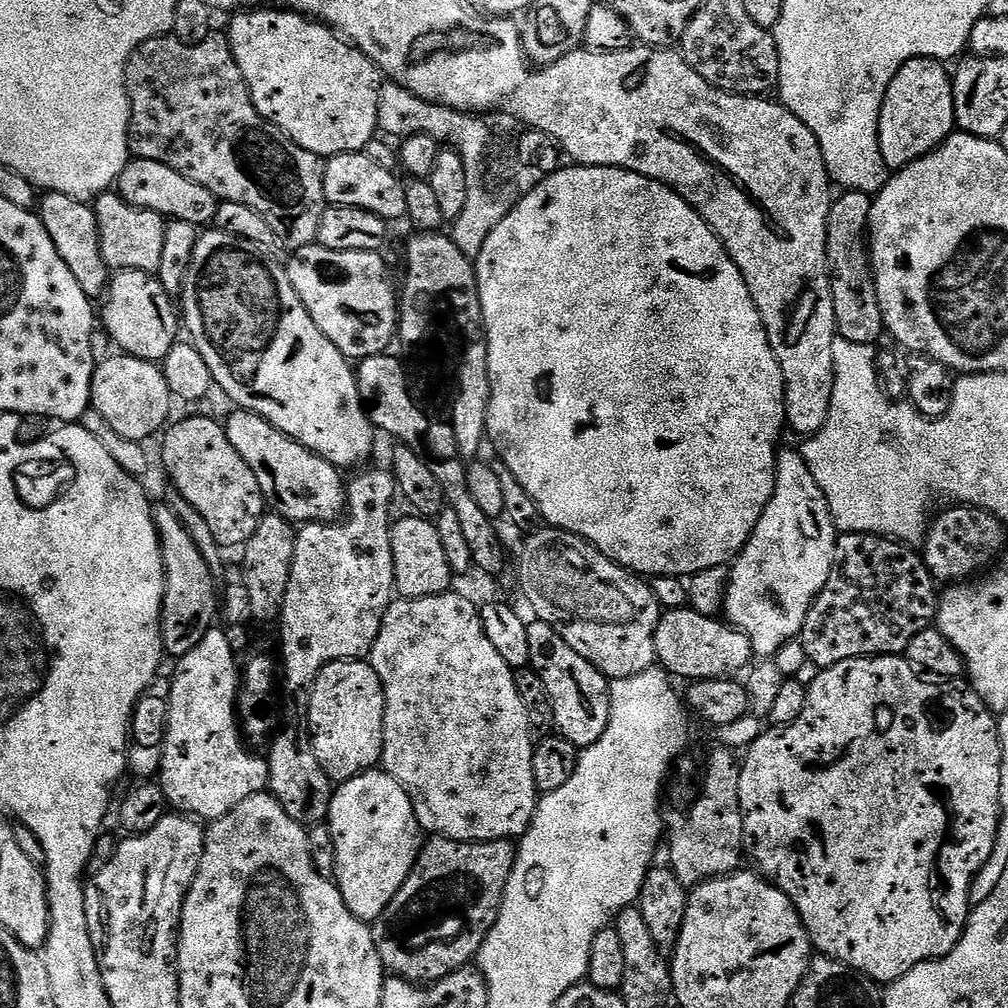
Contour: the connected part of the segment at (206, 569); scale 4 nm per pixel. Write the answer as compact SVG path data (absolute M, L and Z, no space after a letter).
M167 506L157 507L154 512L156 529L160 535L160 549L164 563L164 605L160 615L160 640L164 643L164 651L172 658L190 654L202 638L218 620L218 580L212 575L210 566L206 566L206 558L202 558L202 550L194 546L194 538L186 534L186 526Z

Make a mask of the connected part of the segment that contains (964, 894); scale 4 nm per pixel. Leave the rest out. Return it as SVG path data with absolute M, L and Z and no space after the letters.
M903 655L894 656L859 656L853 660L846 662L838 662L834 666L825 668L815 673L817 676L813 678L812 684L807 685L808 697L806 698L806 706L802 710L802 714L798 714L798 718L793 724L789 724L787 728L772 728L764 732L752 745L748 748L748 753L742 756L740 765L740 809L744 815L744 851L747 859L753 860L755 871L764 879L775 884L778 890L782 890L786 894L786 898L790 898L790 902L798 910L798 914L802 918L804 928L808 932L808 937L812 940L813 949L821 956L828 956L832 960L836 960L839 964L844 964L848 968L853 968L856 972L860 972L863 976L868 976L881 986L887 986L900 980L907 972L914 970L914 966L918 966L927 960L937 960L946 954L950 954L950 950L954 950L954 946L958 946L958 942L964 933L964 927L968 921L968 913L970 911L970 893L972 891L972 880L980 872L982 866L988 860L994 848L996 835L998 834L998 826L1000 825L1000 767L1002 766L1002 750L1000 749L1000 730L998 720L994 713L988 709L982 702L982 698L978 698L978 694L972 691L971 687L963 686L959 688L956 682L933 682L928 678L921 678L917 669L908 663Z

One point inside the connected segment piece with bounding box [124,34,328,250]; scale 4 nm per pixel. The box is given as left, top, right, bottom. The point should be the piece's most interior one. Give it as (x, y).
(190, 108)

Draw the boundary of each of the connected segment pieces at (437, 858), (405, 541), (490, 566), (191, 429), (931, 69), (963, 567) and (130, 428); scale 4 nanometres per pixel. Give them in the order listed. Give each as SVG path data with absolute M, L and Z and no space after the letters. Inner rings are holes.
M432 836L423 841L420 857L406 882L394 894L390 906L382 910L380 917L371 925L374 946L380 961L391 975L402 976L405 980L433 984L435 980L446 978L446 974L463 968L468 960L477 955L478 949L488 936L488 931L500 913L504 901L504 891L514 870L517 845L511 839L461 842L448 840L445 836ZM445 952L448 961L438 957Z
M407 514L395 521L392 526L392 557L394 558L394 578L396 579L396 592L405 600L430 598L440 596L449 591L454 584L454 573L450 562L446 562L446 554L442 547L442 538L438 538L438 530L431 519L419 514Z
M444 424L443 426L442 428L437 427L430 437L424 436L424 444L429 443L426 454L433 460L431 469L435 478L442 485L447 505L458 514L458 522L461 523L466 542L469 543L473 567L484 570L491 576L498 576L498 573L504 568L504 552L494 526L495 521L483 513L481 506L470 494L467 465L458 455L455 434L450 425Z
M188 416L174 424L163 433L164 441L160 444L160 460L176 487L173 489L182 499L190 502L190 506L194 506L194 510L198 510L202 518L206 518L206 526L210 526L210 534L218 538L221 549L239 549L248 543L266 515L266 497L262 494L262 486L258 486L258 478L254 478L254 470L250 470L242 454L238 454L238 450L230 446L230 438L226 438L226 430L219 419L216 421L208 416Z
M920 56L905 62L890 82L880 111L880 149L889 170L905 168L932 152L956 128L952 78L944 68L941 61Z
M948 507L952 508L946 509L937 520L935 517L929 523L928 535L922 541L922 555L933 580L964 582L983 573L1005 551L1005 525L996 516L991 516L980 508Z
M113 354L97 363L96 372L92 376L91 407L122 438L148 442L156 431L159 433L169 423L172 404L174 397L159 363L139 360L127 354Z

